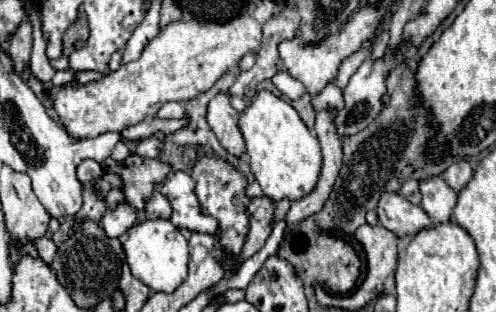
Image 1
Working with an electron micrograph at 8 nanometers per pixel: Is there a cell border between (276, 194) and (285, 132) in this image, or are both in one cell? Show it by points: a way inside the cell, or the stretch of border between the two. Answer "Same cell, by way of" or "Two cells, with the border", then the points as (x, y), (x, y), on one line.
Same cell, by way of (273, 189)

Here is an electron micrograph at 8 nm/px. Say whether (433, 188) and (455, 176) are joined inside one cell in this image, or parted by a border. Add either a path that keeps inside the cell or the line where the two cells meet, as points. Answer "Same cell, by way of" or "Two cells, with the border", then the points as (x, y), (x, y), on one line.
Two cells, with the border (442, 176), (442, 179), (446, 181), (446, 183), (458, 194)

